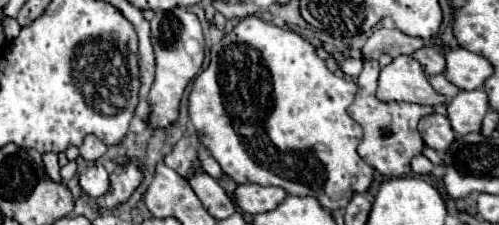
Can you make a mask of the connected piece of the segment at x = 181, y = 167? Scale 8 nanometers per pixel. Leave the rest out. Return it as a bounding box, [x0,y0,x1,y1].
[165,136,201,178]

